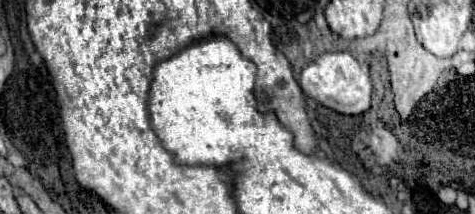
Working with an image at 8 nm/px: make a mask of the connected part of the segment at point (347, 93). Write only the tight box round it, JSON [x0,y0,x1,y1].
[299,53,371,115]

